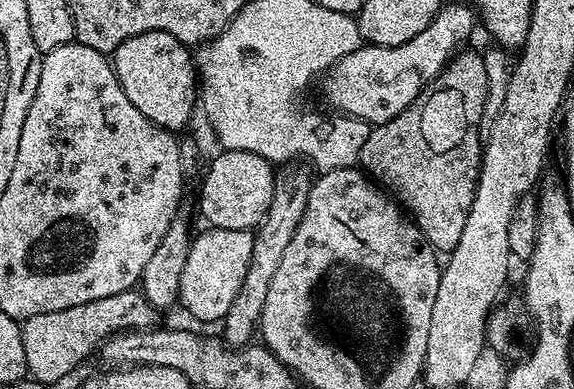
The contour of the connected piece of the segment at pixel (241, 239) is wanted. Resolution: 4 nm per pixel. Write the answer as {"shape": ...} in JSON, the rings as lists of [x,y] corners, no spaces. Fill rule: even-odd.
{"shape":[[[208,227],[191,241],[189,258],[185,262],[185,274],[181,274],[179,287],[179,304],[187,307],[191,316],[199,320],[222,321],[223,315],[233,306],[233,298],[237,298],[237,290],[241,290],[241,282],[245,282],[245,274],[249,270],[249,260],[253,258],[254,231],[225,230]]]}

